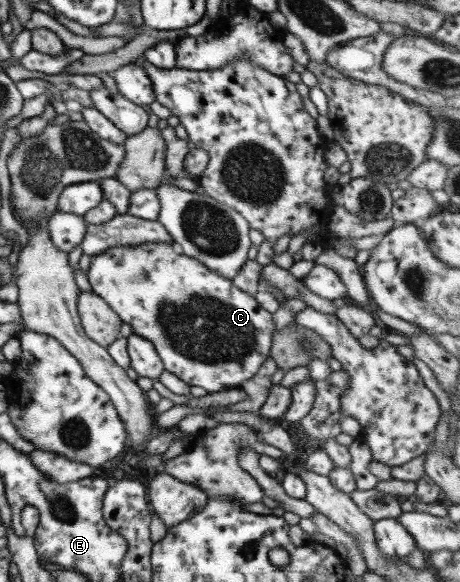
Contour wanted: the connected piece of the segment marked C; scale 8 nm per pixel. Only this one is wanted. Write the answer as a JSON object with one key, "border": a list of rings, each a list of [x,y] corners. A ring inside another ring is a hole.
{"border":[[[149,242],[136,246],[110,247],[104,253],[92,258],[87,276],[90,285],[92,285],[93,294],[102,298],[114,310],[114,313],[118,314],[122,323],[129,324],[132,327],[133,334],[148,340],[155,347],[158,356],[162,359],[164,370],[178,376],[178,378],[190,386],[200,386],[200,388],[208,391],[208,393],[220,393],[229,389],[241,388],[242,383],[252,378],[258,372],[263,362],[270,357],[274,333],[272,314],[261,308],[252,296],[245,294],[242,290],[233,286],[233,283],[228,278],[210,271],[199,260],[181,254],[179,247],[174,243]]]}

